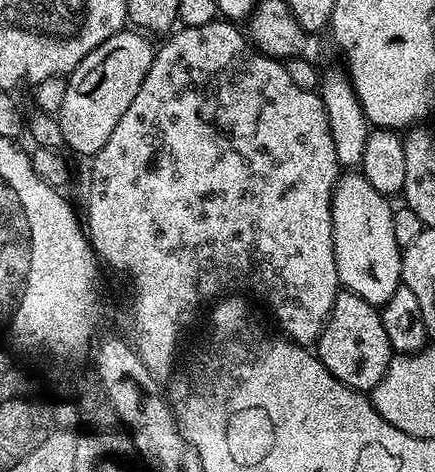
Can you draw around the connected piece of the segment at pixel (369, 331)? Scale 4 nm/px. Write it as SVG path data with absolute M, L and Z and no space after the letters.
M346 290L340 291L317 341L318 358L329 374L333 374L333 378L337 378L347 388L364 394L370 393L377 382L381 382L393 355L379 314L380 309L365 302L365 298Z

